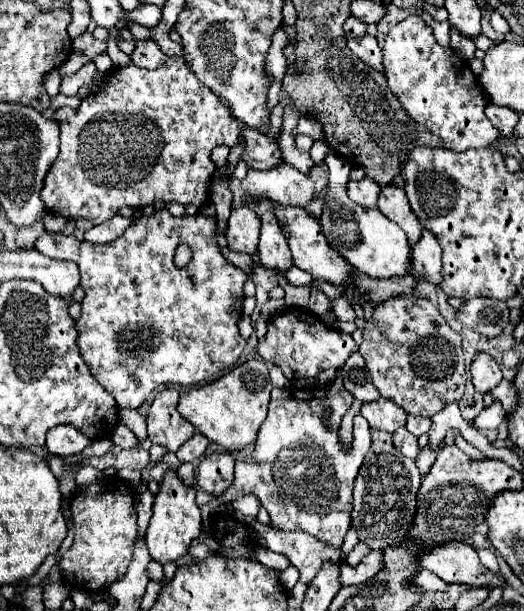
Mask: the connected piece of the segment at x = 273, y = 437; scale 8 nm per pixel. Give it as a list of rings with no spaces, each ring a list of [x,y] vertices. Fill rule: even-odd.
[[[341,377],[327,387],[309,391],[275,387],[271,391],[267,421],[263,421],[255,443],[243,451],[231,453],[235,457],[235,481],[223,493],[221,501],[231,503],[239,495],[253,493],[269,511],[275,529],[305,531],[339,547],[351,523],[353,483],[371,447],[369,423],[357,415],[353,423],[351,451],[343,451],[337,431],[351,403],[353,395],[343,389]],[[325,409],[331,409],[329,429],[323,425]]]

